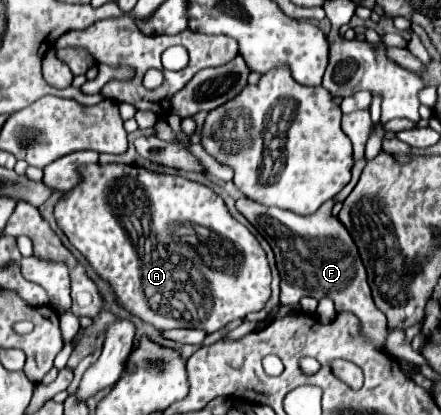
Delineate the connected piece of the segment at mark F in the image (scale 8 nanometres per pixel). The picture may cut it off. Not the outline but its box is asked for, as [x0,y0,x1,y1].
[236,198,386,348]

